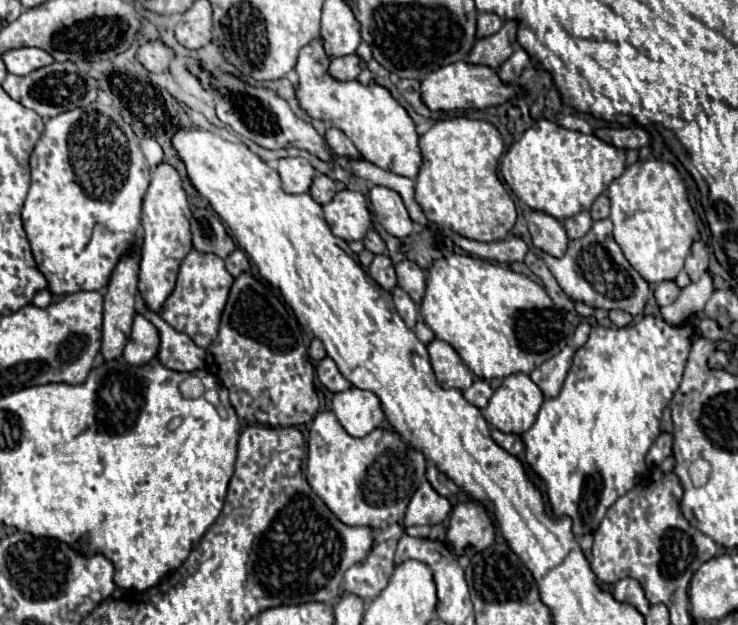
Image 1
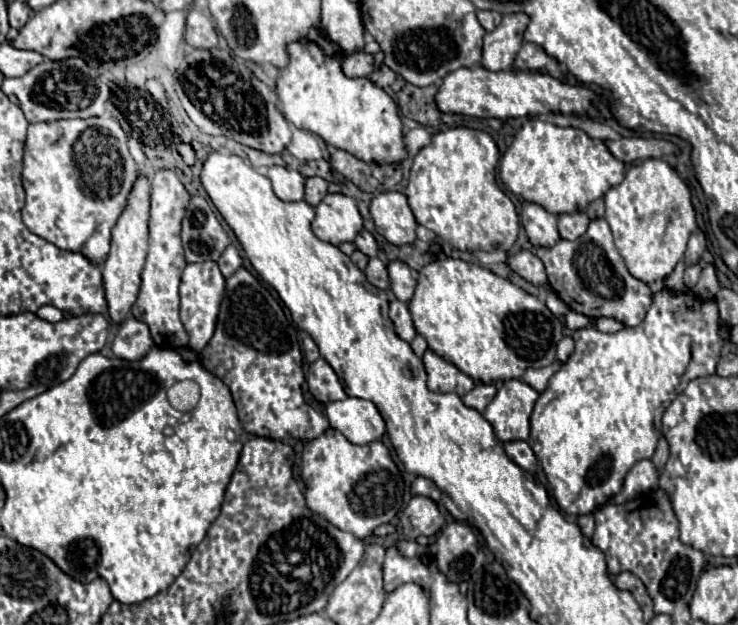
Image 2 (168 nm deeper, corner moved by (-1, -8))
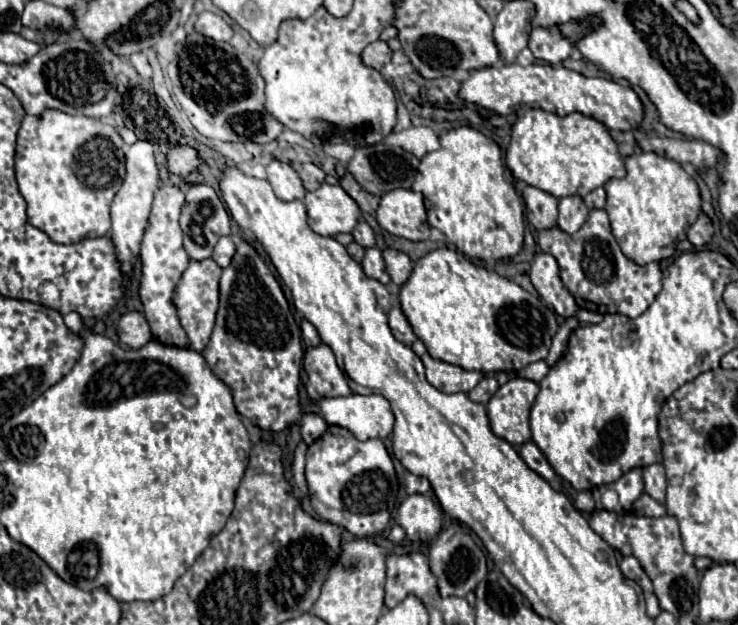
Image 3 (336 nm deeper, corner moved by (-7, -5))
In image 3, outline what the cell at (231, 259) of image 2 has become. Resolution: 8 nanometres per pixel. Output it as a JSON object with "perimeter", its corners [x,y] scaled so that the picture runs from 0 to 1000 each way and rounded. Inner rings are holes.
{"perimeter":[[[301,378],[301,381],[293,387],[293,394],[290,394],[287,416],[290,416],[298,429],[304,429],[304,426],[309,426],[309,419],[314,419],[314,406],[317,406],[317,403],[320,403],[317,387],[314,387],[309,378]]]}

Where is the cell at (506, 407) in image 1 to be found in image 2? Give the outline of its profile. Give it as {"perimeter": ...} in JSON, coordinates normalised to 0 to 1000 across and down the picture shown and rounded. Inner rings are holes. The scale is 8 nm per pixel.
{"perimeter":[[[694,606],[686,610],[667,645],[659,651],[656,667],[669,683],[678,706],[713,706],[718,696],[718,664],[729,642],[729,626],[715,613]]]}

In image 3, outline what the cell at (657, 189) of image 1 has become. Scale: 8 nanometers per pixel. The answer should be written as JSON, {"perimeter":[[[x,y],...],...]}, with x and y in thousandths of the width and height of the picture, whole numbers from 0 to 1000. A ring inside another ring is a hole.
{"perimeter":[[[867,243],[846,253],[848,282],[829,285],[821,301],[821,339],[827,346],[829,374],[854,416],[862,422],[894,419],[913,410],[916,390],[930,381],[932,362],[950,339],[950,314],[943,288],[927,275],[919,259],[897,253],[886,243]]]}

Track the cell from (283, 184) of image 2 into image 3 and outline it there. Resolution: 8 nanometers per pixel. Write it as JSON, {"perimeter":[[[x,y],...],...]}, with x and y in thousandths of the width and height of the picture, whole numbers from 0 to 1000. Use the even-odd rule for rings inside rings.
{"perimeter":[[[369,256],[360,266],[360,275],[363,275],[363,291],[371,301],[371,310],[379,320],[393,323],[393,320],[409,320],[412,317],[415,304],[407,291],[404,275],[393,262],[379,259],[379,256]]]}

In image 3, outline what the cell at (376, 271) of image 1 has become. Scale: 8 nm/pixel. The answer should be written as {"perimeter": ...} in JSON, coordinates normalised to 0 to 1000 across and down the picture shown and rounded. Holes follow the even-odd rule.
{"perimeter":[[[496,397],[493,413],[491,413],[491,429],[493,429],[493,438],[499,445],[507,445],[518,454],[528,451],[528,442],[526,442],[523,426],[520,426],[520,413],[518,413],[512,397]]]}

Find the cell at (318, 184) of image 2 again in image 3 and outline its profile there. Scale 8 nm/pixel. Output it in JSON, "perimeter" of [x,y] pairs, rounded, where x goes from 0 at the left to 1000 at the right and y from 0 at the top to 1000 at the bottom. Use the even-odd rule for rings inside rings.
{"perimeter":[[[407,262],[404,278],[407,278],[407,288],[409,288],[415,304],[428,304],[428,298],[434,298],[442,285],[439,272],[428,262]]]}

